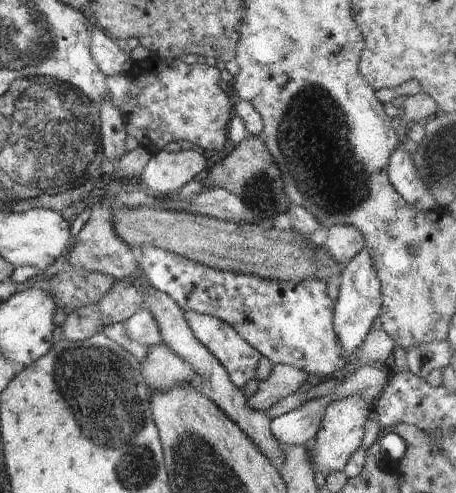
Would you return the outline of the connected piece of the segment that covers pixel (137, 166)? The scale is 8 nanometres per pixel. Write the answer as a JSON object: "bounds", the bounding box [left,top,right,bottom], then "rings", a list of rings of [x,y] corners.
{"bounds":[102,144,153,180],"rings":[[[140,144],[136,149],[124,154],[120,160],[106,158],[106,162],[102,164],[104,166],[104,176],[107,180],[134,178],[134,176],[141,174],[152,155],[153,153],[144,144]]]}

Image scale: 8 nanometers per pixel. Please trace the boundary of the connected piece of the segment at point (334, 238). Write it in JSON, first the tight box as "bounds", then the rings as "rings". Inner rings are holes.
{"bounds":[323,225,366,265],"rings":[[[352,225],[331,226],[323,246],[340,265],[348,264],[362,248],[366,247],[362,232]]]}

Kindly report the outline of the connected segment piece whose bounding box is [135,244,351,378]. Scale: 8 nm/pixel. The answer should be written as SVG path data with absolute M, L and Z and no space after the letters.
M150 244L136 246L135 252L139 267L144 270L148 282L157 291L168 294L184 312L190 310L212 315L227 322L252 348L255 348L262 356L266 356L275 365L290 365L308 375L315 374L323 378L330 378L334 372L344 368L346 362L350 361L350 355L340 346L334 330L335 303L328 297L327 283L324 281L270 280L250 274L214 270L183 256L154 248Z

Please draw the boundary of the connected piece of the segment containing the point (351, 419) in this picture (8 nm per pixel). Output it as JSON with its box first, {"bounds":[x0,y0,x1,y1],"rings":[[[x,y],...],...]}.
{"bounds":[310,393,374,473],"rings":[[[361,393],[350,394],[332,401],[323,414],[320,430],[310,443],[311,464],[316,471],[323,473],[342,471],[350,456],[360,448],[364,436],[366,421],[374,416],[372,404],[367,402]]]}

